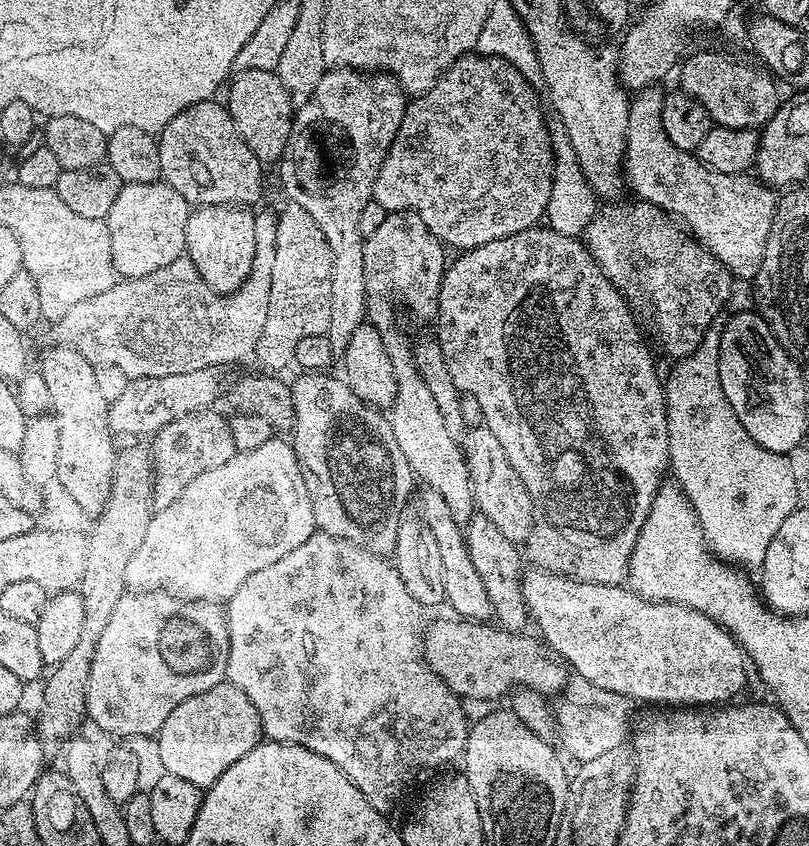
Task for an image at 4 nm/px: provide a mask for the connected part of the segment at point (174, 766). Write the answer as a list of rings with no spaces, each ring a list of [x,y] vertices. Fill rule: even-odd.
[[[225,682],[214,686],[214,690],[206,690],[206,694],[194,694],[194,698],[186,698],[186,702],[179,704],[174,714],[166,718],[156,740],[166,772],[174,774],[174,778],[194,782],[194,786],[201,790],[207,790],[224,779],[233,766],[253,755],[261,747],[263,736],[264,727],[260,724],[258,710],[254,710],[254,702],[250,702],[250,698],[246,698],[246,694],[238,690],[238,686]]]

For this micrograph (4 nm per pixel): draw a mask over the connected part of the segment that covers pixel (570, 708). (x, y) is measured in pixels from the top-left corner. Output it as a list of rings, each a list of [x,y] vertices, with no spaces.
[[[579,678],[569,679],[568,685],[554,704],[559,747],[565,753],[568,751],[574,761],[579,763],[586,763],[610,750],[618,750],[630,740],[630,733],[634,728],[632,708],[634,701],[622,694],[614,694],[612,690],[602,690],[600,686],[594,686]]]

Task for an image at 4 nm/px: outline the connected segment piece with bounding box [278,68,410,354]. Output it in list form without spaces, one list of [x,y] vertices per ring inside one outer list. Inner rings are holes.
[[[325,71],[314,94],[295,109],[288,148],[278,164],[287,199],[318,222],[330,246],[332,314],[326,334],[337,354],[347,351],[356,331],[366,324],[366,238],[358,230],[358,217],[373,199],[374,184],[409,103],[404,87],[386,72]]]

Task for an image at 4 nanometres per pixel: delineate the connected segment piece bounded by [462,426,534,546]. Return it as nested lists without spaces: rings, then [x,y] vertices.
[[[483,426],[471,428],[463,433],[462,453],[470,474],[470,486],[476,510],[486,514],[486,518],[494,522],[494,526],[508,541],[523,546],[530,538],[534,526],[534,506],[530,490],[526,490],[522,478],[518,478],[518,470],[510,466],[510,458],[506,458],[498,438],[494,438],[494,434],[490,434],[490,430]]]

